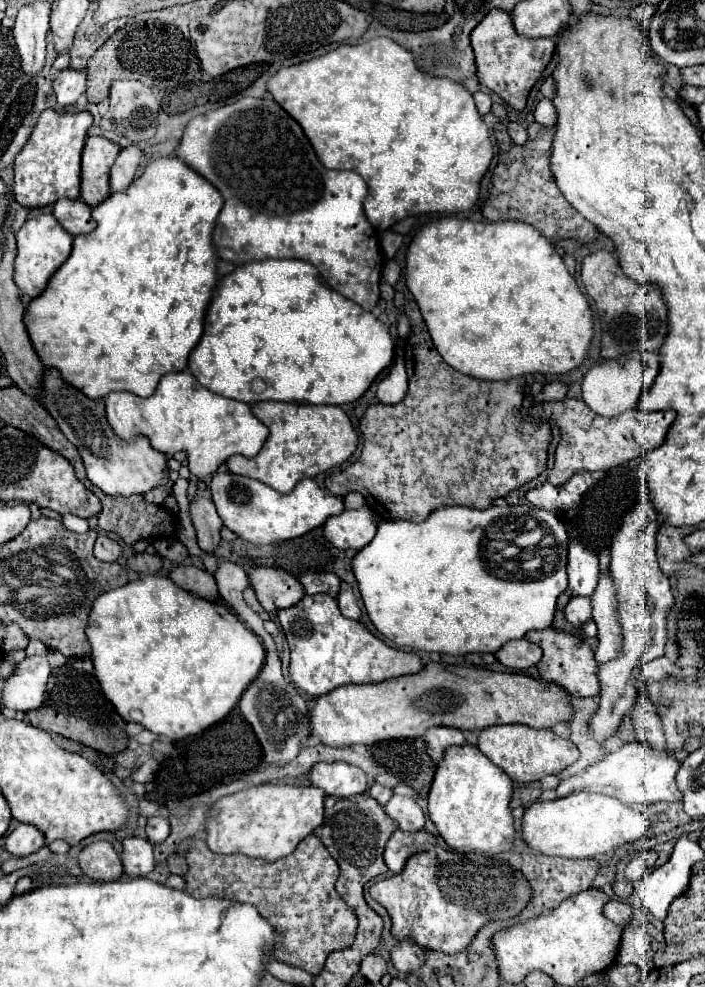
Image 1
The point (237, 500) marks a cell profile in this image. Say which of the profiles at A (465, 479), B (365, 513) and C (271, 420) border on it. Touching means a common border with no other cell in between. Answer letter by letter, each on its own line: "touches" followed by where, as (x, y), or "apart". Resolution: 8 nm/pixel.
A: touches (334, 494)
B: touches (332, 516)
C: touches (268, 484)

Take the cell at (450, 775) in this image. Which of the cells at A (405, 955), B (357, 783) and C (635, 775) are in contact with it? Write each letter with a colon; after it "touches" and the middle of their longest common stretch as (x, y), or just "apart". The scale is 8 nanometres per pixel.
A: apart
B: apart
C: apart

